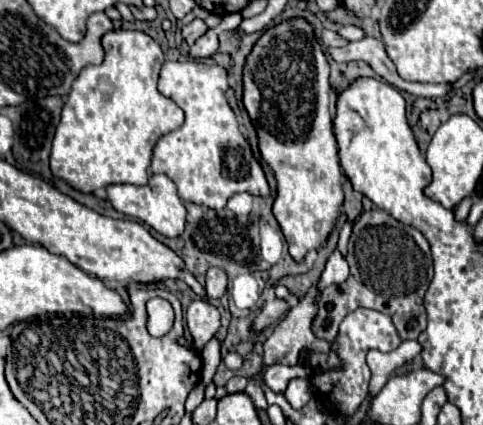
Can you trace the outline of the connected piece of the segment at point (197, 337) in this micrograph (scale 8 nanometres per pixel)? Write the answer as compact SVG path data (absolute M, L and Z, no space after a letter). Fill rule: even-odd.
M194 299L186 309L186 323L192 335L192 349L202 351L220 329L220 313L212 303Z

